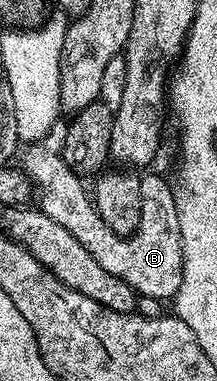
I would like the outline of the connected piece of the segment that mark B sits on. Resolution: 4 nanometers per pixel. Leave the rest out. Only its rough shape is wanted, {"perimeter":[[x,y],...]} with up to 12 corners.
{"perimeter":[[32,146],[21,167],[38,210],[65,225],[136,296],[182,283],[176,188],[141,179],[139,228],[101,221],[62,154]]}

